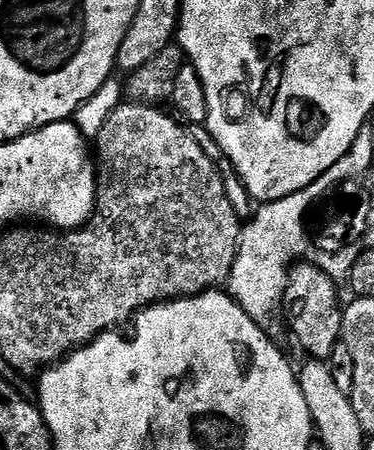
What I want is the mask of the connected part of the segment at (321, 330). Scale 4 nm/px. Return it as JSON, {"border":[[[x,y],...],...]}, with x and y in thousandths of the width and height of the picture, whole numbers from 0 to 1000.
{"border":[[[797,580],[773,598],[773,631],[762,636],[759,680],[773,682],[773,727],[794,742],[810,778],[848,802],[880,802],[901,762],[914,760],[912,704],[917,671],[901,658],[904,631],[853,593]]]}

